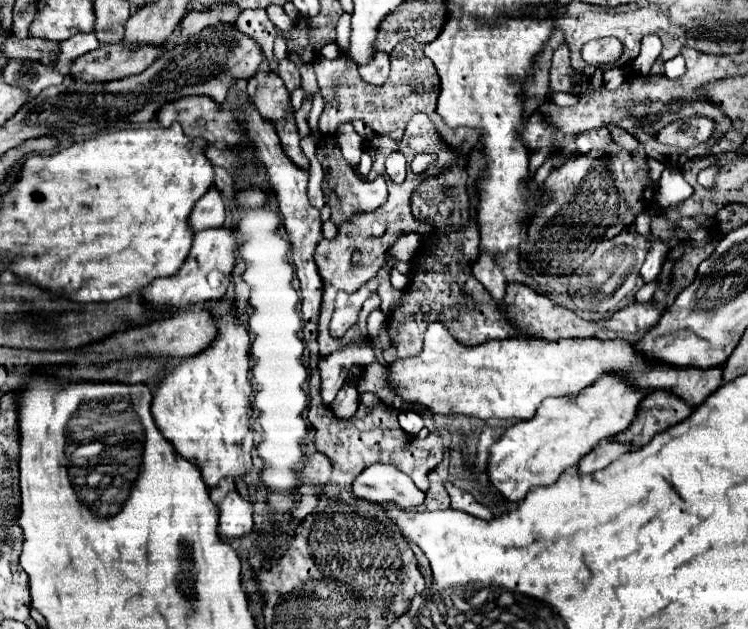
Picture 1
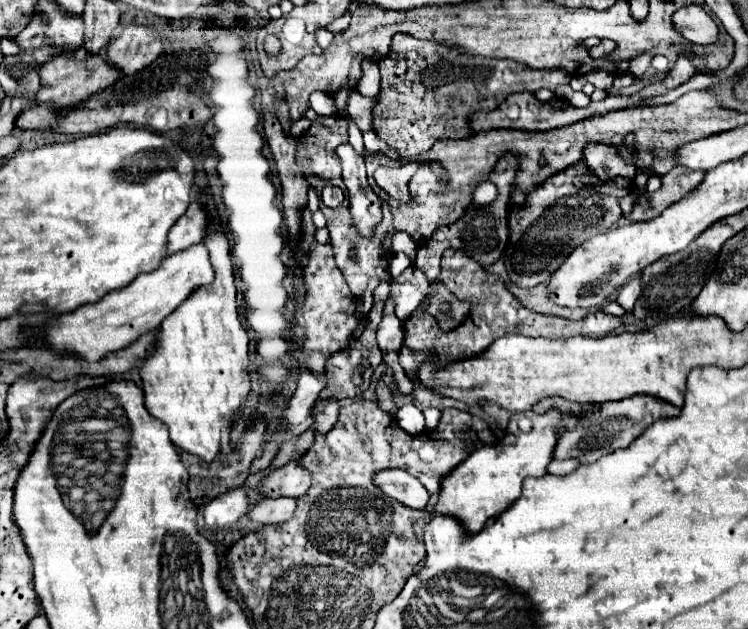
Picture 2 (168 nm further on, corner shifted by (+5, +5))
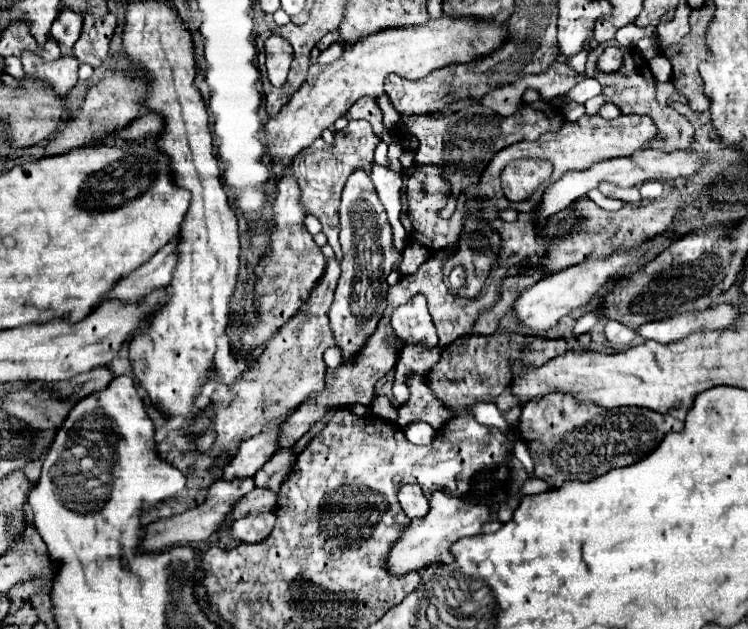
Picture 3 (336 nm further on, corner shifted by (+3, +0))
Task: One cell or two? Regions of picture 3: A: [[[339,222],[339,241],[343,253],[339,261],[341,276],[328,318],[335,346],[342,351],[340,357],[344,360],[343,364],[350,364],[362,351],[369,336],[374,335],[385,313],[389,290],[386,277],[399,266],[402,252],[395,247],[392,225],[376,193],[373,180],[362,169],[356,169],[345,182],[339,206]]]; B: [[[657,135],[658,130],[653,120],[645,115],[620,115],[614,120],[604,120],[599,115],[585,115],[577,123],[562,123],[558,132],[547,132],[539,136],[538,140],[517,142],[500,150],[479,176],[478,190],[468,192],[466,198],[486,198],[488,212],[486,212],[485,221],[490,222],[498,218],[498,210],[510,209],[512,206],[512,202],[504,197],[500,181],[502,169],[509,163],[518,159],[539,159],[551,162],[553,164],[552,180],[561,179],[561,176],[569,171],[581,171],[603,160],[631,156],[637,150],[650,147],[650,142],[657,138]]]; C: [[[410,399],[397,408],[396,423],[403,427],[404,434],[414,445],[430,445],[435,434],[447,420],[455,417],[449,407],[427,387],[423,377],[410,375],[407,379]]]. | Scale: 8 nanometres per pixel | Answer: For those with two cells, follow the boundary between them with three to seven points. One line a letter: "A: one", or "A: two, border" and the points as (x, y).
A: one
B: one
C: two, border (403, 427), (412, 421), (423, 420), (436, 430)

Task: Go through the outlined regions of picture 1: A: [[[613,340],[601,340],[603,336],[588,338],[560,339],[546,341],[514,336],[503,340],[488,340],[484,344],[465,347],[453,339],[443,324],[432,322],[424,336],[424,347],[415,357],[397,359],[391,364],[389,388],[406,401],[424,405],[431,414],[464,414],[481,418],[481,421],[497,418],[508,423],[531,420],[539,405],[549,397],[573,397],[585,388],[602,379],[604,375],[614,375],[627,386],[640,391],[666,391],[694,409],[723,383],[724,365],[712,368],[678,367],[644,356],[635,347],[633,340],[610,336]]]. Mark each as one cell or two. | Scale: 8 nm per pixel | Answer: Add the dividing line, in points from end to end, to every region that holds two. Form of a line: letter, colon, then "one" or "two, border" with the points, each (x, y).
A: one

